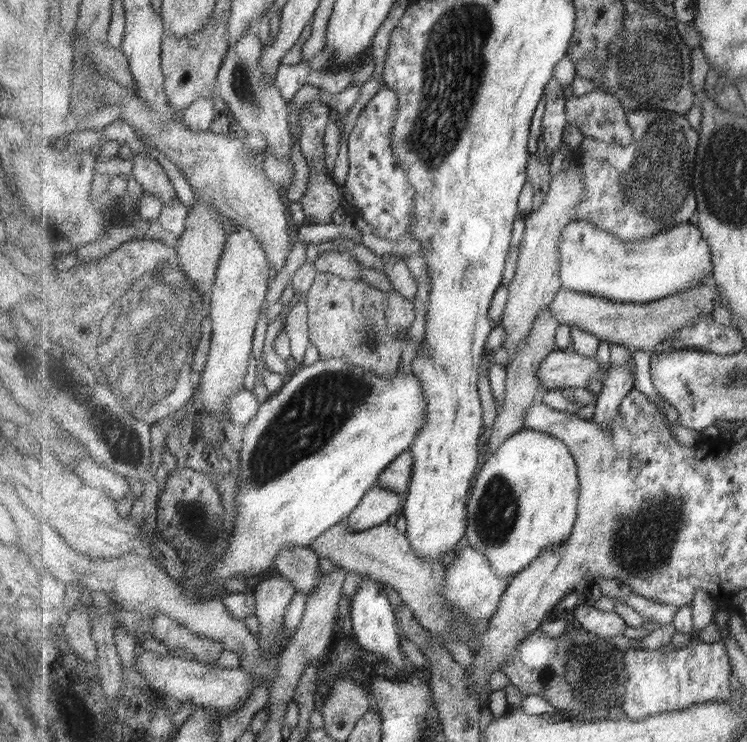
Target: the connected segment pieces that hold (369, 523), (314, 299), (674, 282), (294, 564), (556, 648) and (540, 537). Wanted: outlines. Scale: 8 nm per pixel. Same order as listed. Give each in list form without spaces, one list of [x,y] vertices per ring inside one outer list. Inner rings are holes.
[[[375,485],[363,497],[362,503],[350,514],[345,521],[351,532],[363,532],[386,523],[401,506],[404,506],[405,494],[397,494],[393,490]]]
[[[321,271],[317,272],[315,282],[313,283],[311,289],[309,289],[305,299],[310,312],[308,318],[311,332],[310,342],[312,342],[314,345],[317,345],[323,360],[343,358],[344,360],[347,360],[347,362],[355,364],[355,366],[363,366],[363,368],[367,368],[367,370],[369,370],[369,372],[373,372],[375,376],[395,376],[395,374],[399,374],[399,366],[401,366],[401,354],[403,354],[405,346],[401,338],[403,338],[403,332],[405,332],[405,330],[407,330],[407,328],[409,328],[409,326],[411,326],[411,324],[417,320],[417,318],[415,318],[417,314],[415,314],[415,304],[413,304],[413,301],[405,298],[405,296],[403,296],[403,294],[401,294],[397,289],[383,291],[383,289],[379,289],[363,279],[343,279],[343,277],[336,276],[335,274]]]
[[[573,220],[559,237],[560,276],[563,287],[575,292],[589,292],[615,302],[654,303],[655,301],[683,293],[693,285],[705,283],[712,274],[711,246],[705,240],[696,221],[681,223],[651,237],[637,241],[623,241],[615,233],[601,229],[587,221]]]
[[[295,546],[279,552],[273,566],[285,578],[289,578],[298,592],[313,592],[325,573],[321,571],[321,555],[311,547]]]
[[[581,627],[574,629],[569,637],[558,638],[549,638],[539,629],[519,644],[518,652],[513,654],[514,660],[510,661],[506,667],[504,665],[501,672],[509,678],[511,684],[523,690],[525,695],[537,694],[545,698],[557,710],[566,711],[567,718],[573,721],[607,720],[611,718],[609,710],[614,707],[623,708],[623,701],[625,701],[628,673],[624,654],[625,652],[615,644],[605,642],[602,637],[593,635],[591,632],[587,633]]]
[[[521,430],[506,440],[479,471],[467,503],[467,541],[489,558],[499,576],[513,579],[539,558],[541,552],[569,540],[578,520],[580,488],[579,467],[565,442],[547,432]]]

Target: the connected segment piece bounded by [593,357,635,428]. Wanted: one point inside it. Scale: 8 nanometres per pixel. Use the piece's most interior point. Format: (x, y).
(619, 383)

